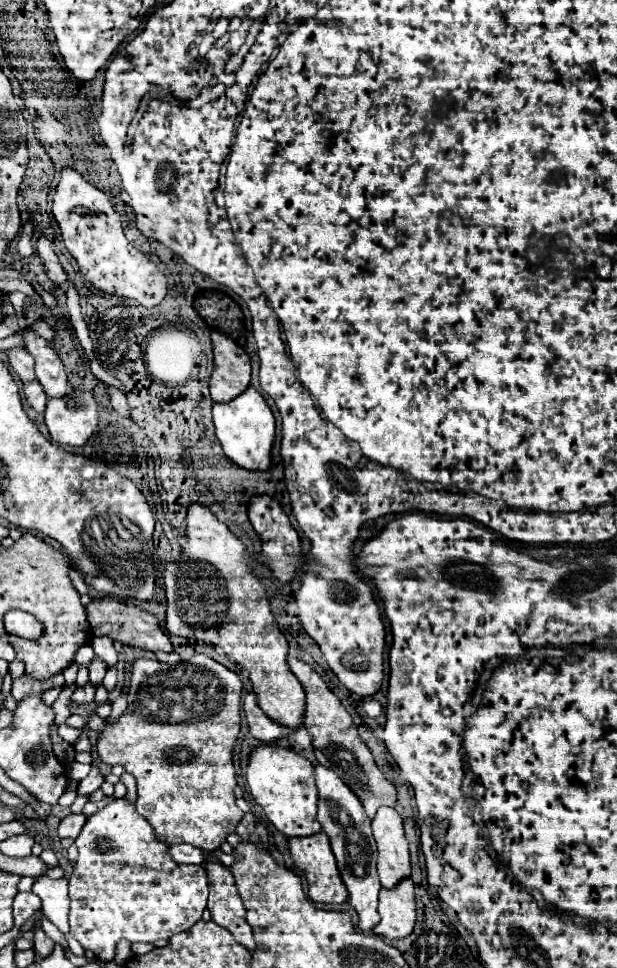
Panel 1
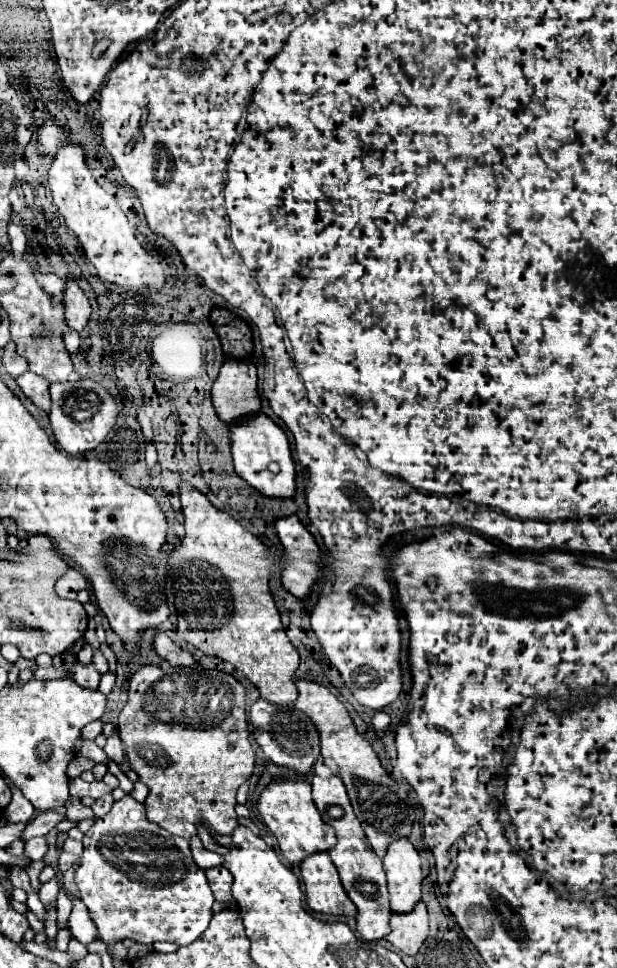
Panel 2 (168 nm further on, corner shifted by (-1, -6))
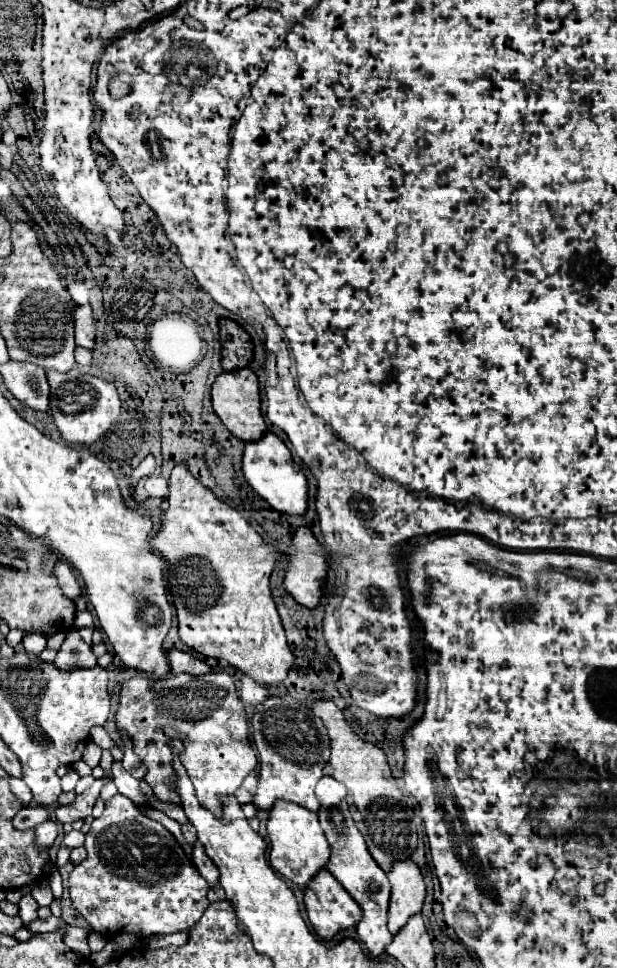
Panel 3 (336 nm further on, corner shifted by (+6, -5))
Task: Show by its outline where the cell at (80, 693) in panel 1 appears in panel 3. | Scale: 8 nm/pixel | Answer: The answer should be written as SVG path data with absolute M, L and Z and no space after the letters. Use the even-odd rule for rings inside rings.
M74 628L74 630L66 636L62 648L58 650L58 656L56 656L54 664L56 664L60 670L78 670L78 668L82 668L82 666L96 666L96 656L94 656L94 652L92 652L92 646L86 644L86 642L80 638L78 630Z

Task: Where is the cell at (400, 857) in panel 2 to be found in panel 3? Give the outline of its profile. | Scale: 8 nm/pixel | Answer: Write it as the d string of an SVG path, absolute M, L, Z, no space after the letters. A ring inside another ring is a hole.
M412 860L396 862L388 872L388 880L392 884L388 930L392 936L396 936L406 926L406 922L422 910L426 898L426 882L420 868Z

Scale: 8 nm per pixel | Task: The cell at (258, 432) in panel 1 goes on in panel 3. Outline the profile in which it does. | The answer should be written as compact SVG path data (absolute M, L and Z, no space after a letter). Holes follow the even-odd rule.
M272 432L264 434L262 440L246 444L244 450L244 464L242 464L244 476L248 484L278 512L292 514L292 516L304 516L308 510L308 482L304 472L298 468L298 464L292 460L292 454L288 446Z

